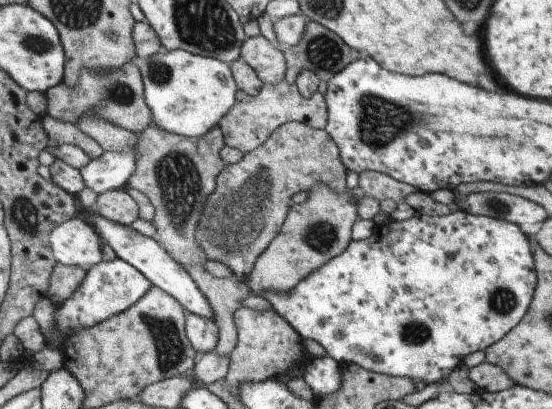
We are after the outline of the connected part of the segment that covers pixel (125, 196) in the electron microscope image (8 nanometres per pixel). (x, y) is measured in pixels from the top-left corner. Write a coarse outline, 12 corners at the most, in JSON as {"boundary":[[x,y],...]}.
{"boundary":[[128,188],[98,195],[94,212],[131,226],[139,204]]}

